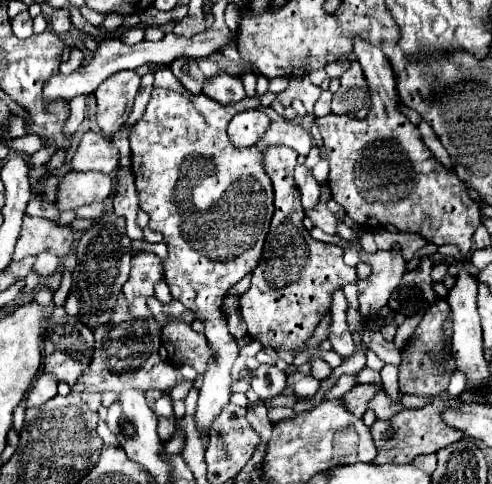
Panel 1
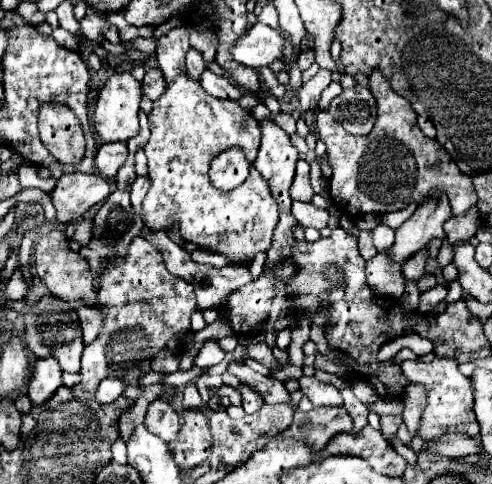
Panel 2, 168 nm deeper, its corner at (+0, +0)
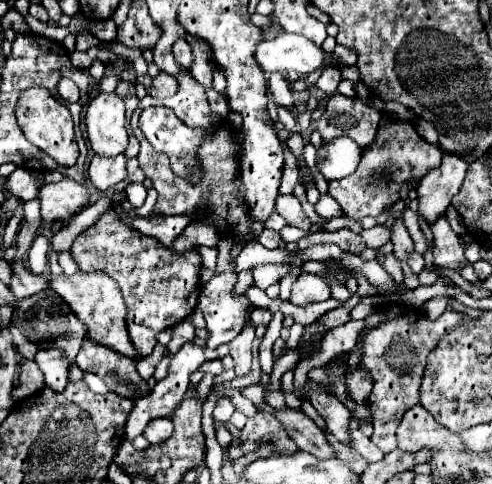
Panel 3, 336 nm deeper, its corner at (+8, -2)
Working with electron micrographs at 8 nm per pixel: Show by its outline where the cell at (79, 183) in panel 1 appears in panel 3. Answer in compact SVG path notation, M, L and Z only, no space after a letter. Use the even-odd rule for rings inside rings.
M62 179L60 183L46 183L40 189L38 199L42 205L44 223L66 223L90 203L90 193L86 185L80 185L72 179Z

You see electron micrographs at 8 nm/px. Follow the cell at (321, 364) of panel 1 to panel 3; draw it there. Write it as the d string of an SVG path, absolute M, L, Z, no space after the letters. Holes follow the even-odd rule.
M352 429L352 449L358 451L368 463L374 463L374 461L380 461L384 457L384 453L360 431L360 429Z

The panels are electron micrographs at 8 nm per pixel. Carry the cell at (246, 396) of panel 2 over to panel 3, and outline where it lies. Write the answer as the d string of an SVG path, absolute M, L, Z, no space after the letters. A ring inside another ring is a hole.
M248 311L248 323L246 323L244 331L240 331L240 335L234 341L230 341L230 355L232 355L234 363L236 363L236 375L238 377L246 375L248 369L250 369L250 361L252 361L250 345L252 345L254 337L256 337L254 331L256 331L256 327L250 321L250 311Z

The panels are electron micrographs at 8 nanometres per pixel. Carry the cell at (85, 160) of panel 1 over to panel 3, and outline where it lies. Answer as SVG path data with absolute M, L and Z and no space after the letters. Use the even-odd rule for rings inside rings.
M94 155L88 167L88 177L100 191L114 187L116 183L126 179L126 157L124 155L118 155L118 157Z

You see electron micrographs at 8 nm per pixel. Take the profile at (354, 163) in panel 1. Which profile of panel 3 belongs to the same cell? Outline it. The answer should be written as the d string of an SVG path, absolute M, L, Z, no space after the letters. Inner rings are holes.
M384 117L380 121L376 141L364 149L358 169L344 179L336 179L336 181L328 183L330 195L338 201L344 215L348 215L354 221L362 221L362 217L368 217L368 215L378 217L382 213L382 205L384 207L390 205L388 203L390 201L390 185L394 185L394 181L408 183L410 187L414 187L416 181L420 181L430 169L440 167L440 159L442 159L440 147L424 141L416 133L412 123Z

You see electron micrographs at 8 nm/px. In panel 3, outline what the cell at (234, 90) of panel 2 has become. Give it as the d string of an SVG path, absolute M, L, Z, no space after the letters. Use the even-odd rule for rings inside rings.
M188 35L188 43L190 43L192 53L194 53L192 67L188 69L190 75L192 75L200 85L212 87L212 71L216 69L216 61L214 61L208 43L204 43L202 39L196 39L196 37L192 37L192 35Z

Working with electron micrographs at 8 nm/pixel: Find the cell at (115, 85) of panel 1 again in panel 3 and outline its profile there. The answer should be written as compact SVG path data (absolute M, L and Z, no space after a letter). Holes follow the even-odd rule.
M100 93L86 109L88 143L96 155L116 157L128 145L124 101L116 93Z

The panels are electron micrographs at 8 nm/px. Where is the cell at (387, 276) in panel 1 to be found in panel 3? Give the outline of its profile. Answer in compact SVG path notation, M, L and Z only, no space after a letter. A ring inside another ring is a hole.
M448 151L442 153L444 159L440 163L440 169L428 171L428 175L424 175L418 185L420 215L424 215L428 223L436 221L446 211L452 197L460 191L468 169L468 161L464 161L462 157L448 155Z

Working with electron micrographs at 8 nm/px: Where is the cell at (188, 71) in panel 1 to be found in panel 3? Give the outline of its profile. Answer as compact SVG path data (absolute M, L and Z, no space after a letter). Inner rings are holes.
M180 39L180 43L176 43L176 47L172 47L172 55L176 55L176 61L184 67L190 67L192 63L192 49L186 43L186 39Z

